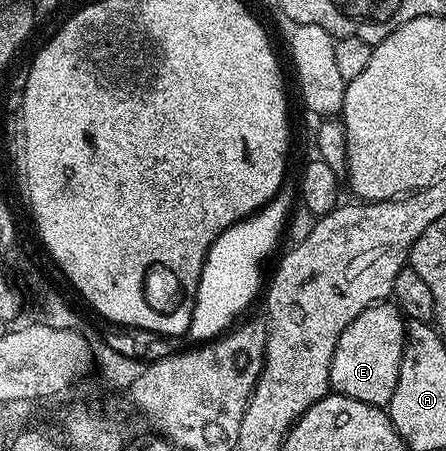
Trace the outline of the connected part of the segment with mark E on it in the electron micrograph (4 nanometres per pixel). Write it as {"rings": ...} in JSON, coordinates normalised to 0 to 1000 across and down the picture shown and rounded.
{"rings":[[[872,667],[850,670],[807,692],[753,754],[753,780],[744,789],[740,860],[751,874],[769,874],[816,896],[872,902],[879,869],[888,869],[888,843],[897,843],[897,798],[910,769],[915,714],[899,685]]]}

